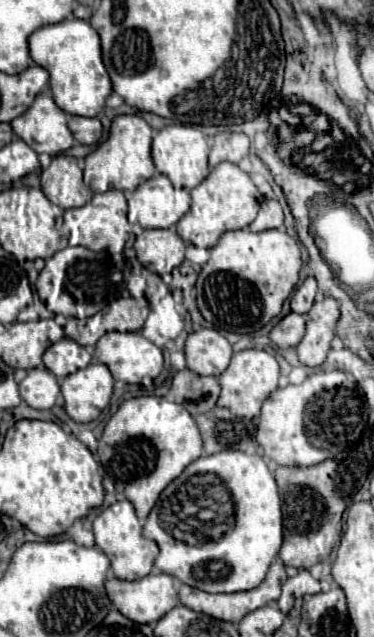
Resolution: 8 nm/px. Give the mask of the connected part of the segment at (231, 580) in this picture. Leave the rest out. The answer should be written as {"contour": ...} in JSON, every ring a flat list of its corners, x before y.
{"contour":[[222,450,222,452,212,454,212,456,200,456,198,460,188,464,186,470,162,490,158,502,154,504,150,516,148,516,146,524,144,524,142,534,158,544,160,554,158,554,154,564,164,574,170,574,170,576,182,580,184,584,188,584,192,588,198,588,198,590,204,590,204,592,244,592,244,590,252,590,252,588,262,584,262,580,266,578,266,572,268,572,272,560,276,558,276,554,278,554,278,550,282,546,282,500,280,500,280,494,278,494,278,486,276,486,274,474,268,470,266,462,258,454,248,456,248,454,240,452,240,450]]}

